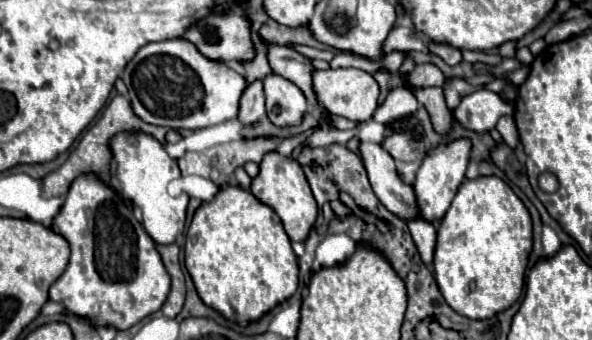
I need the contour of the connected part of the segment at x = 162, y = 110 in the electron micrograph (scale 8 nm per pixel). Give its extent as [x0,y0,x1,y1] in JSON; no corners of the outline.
[122,39,246,129]

